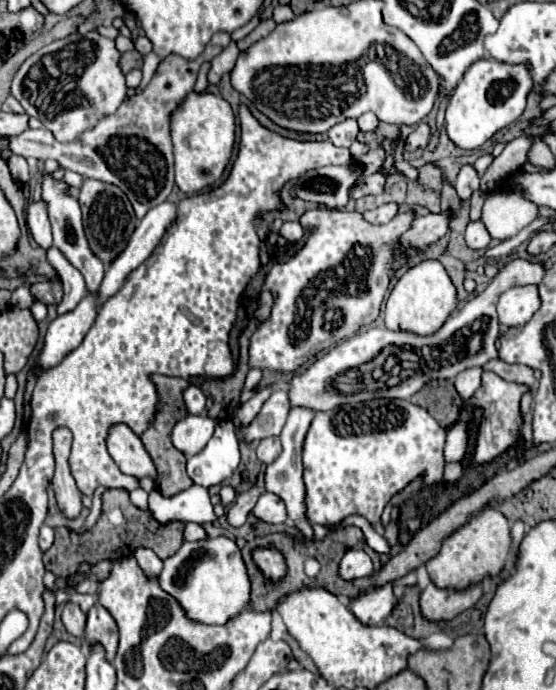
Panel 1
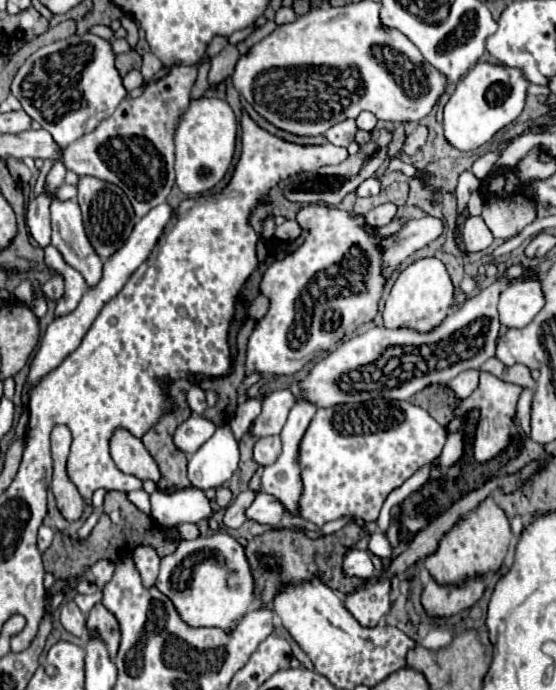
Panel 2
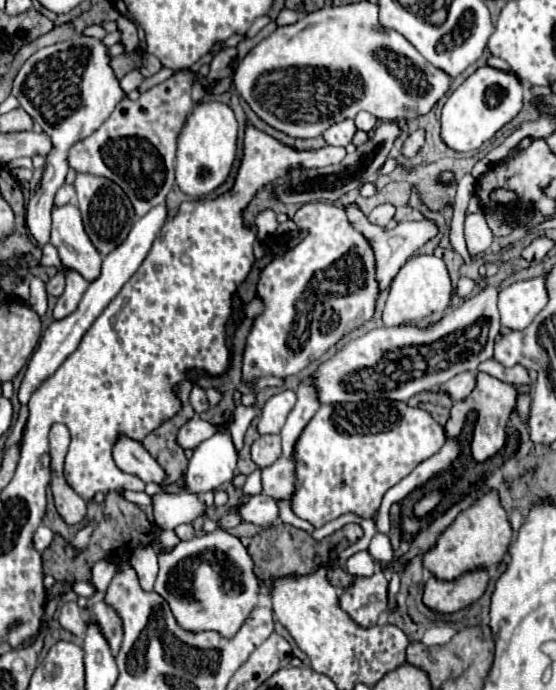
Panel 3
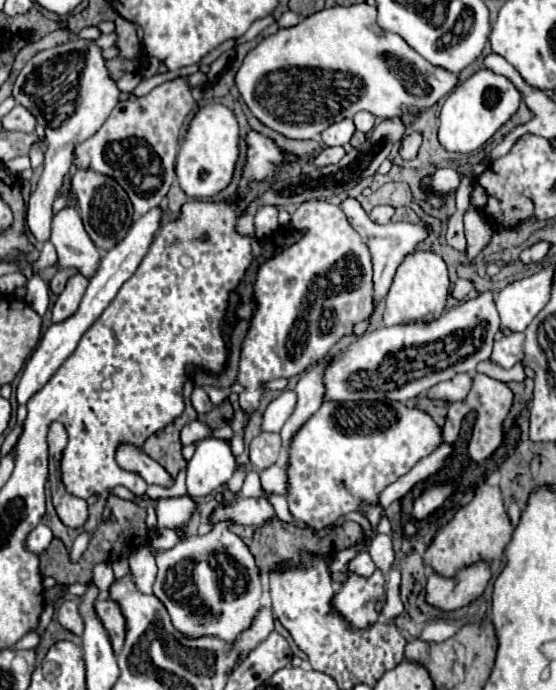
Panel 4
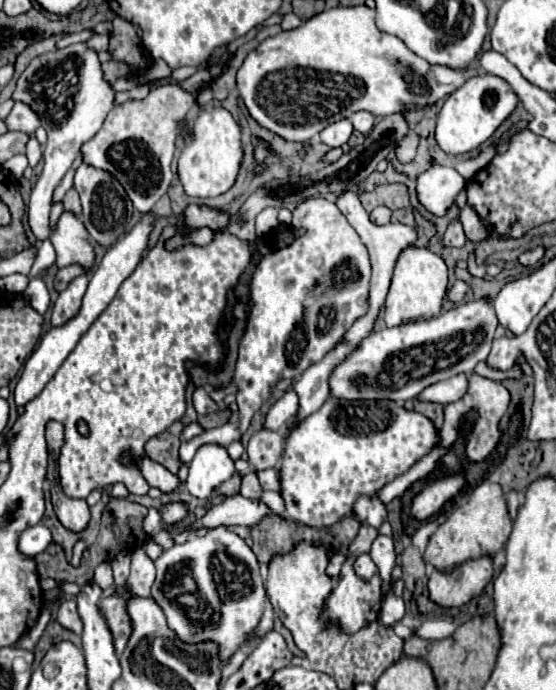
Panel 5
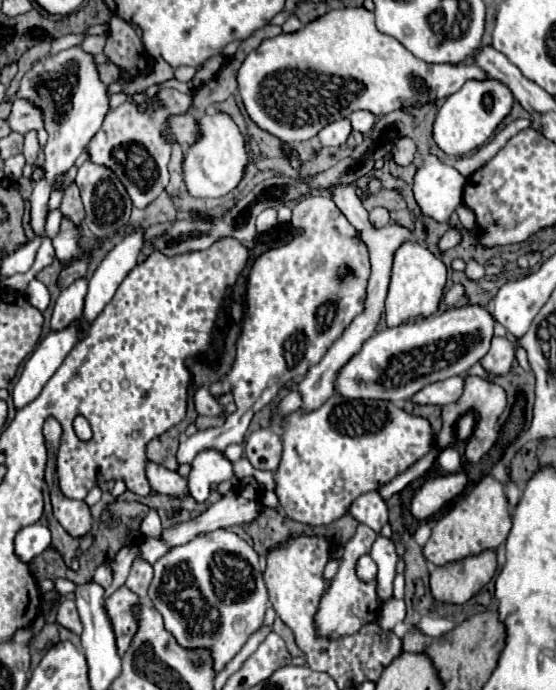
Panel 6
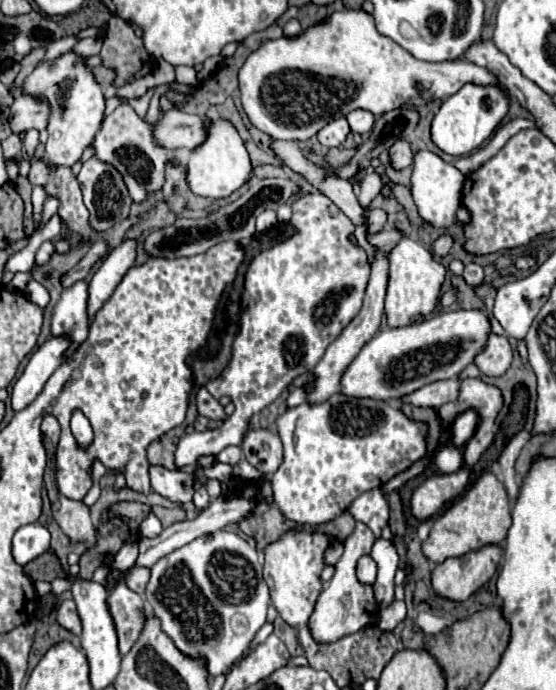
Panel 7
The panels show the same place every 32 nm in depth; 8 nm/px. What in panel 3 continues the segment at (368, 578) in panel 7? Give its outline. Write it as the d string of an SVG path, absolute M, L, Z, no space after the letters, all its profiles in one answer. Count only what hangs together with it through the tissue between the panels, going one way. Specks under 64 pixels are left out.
M358 552L346 562L346 570L352 576L372 576L374 574L374 560L368 552Z

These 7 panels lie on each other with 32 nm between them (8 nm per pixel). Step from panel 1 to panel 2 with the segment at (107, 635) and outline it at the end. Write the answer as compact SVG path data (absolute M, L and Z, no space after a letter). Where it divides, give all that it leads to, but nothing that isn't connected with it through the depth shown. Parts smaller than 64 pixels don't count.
M102 602L94 604L94 608L88 614L88 630L94 630L106 642L110 658L114 658L120 646L120 626L114 614Z

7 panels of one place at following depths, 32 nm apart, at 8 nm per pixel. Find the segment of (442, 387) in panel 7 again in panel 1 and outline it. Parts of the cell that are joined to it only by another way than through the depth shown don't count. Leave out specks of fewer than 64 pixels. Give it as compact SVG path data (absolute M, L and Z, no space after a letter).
M470 368L456 376L454 388L462 400L468 400L480 388L480 376L482 376L482 368Z

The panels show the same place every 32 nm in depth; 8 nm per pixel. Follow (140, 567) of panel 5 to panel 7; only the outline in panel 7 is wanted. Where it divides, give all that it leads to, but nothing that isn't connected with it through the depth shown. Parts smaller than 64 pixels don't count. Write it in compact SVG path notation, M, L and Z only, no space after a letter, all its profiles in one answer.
M132 568L130 576L128 576L128 588L134 590L136 594L144 594L144 588L148 584L148 578L150 578L150 570L148 568Z

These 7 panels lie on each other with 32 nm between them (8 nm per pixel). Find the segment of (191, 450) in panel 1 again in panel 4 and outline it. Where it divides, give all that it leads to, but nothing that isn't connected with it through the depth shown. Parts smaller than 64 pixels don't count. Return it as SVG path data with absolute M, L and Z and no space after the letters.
M194 420L194 422L190 422L190 424L186 424L186 426L182 428L180 438L182 438L182 444L190 444L190 442L196 442L196 440L206 438L208 434L210 434L210 428L208 428L204 422Z

